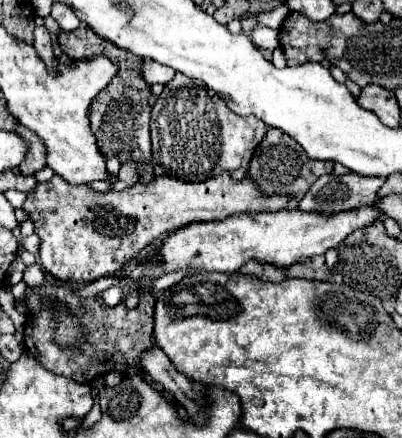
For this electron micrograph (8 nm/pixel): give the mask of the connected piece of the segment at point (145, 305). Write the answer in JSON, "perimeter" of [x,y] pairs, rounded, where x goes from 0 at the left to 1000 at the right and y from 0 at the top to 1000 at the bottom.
{"perimeter":[[[154,653],[154,658],[109,658],[124,671],[134,671],[149,689],[159,689],[169,699],[169,708],[199,731],[199,740],[209,740],[209,758],[219,758],[219,767],[209,767],[209,795],[199,795],[199,804],[179,804],[179,795],[139,795],[139,785],[129,785],[129,772],[80,772],[80,740],[65,744],[60,758],[60,785],[65,799],[90,813],[90,822],[124,849],[154,854],[154,858],[179,858],[189,872],[224,872],[239,858],[259,858],[274,845],[294,845],[303,854],[353,854],[388,890],[408,895],[408,904],[428,909],[423,895],[413,895],[393,872],[383,872],[368,849],[358,849],[358,840],[348,836],[348,804],[368,799],[383,790],[378,776],[378,749],[383,749],[383,676],[368,667],[368,658],[358,658],[353,667],[353,689],[333,703],[318,708],[308,699],[308,689],[299,689],[294,699],[274,703],[254,689],[249,676],[234,680],[194,680],[184,671],[184,658],[174,653]]]}

